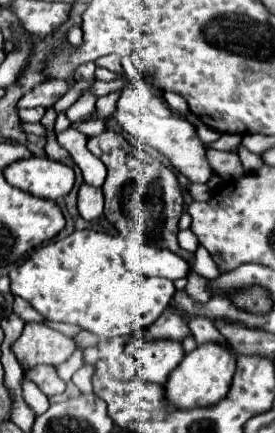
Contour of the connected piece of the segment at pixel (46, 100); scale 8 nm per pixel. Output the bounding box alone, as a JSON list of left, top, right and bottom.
[18,80,70,108]

